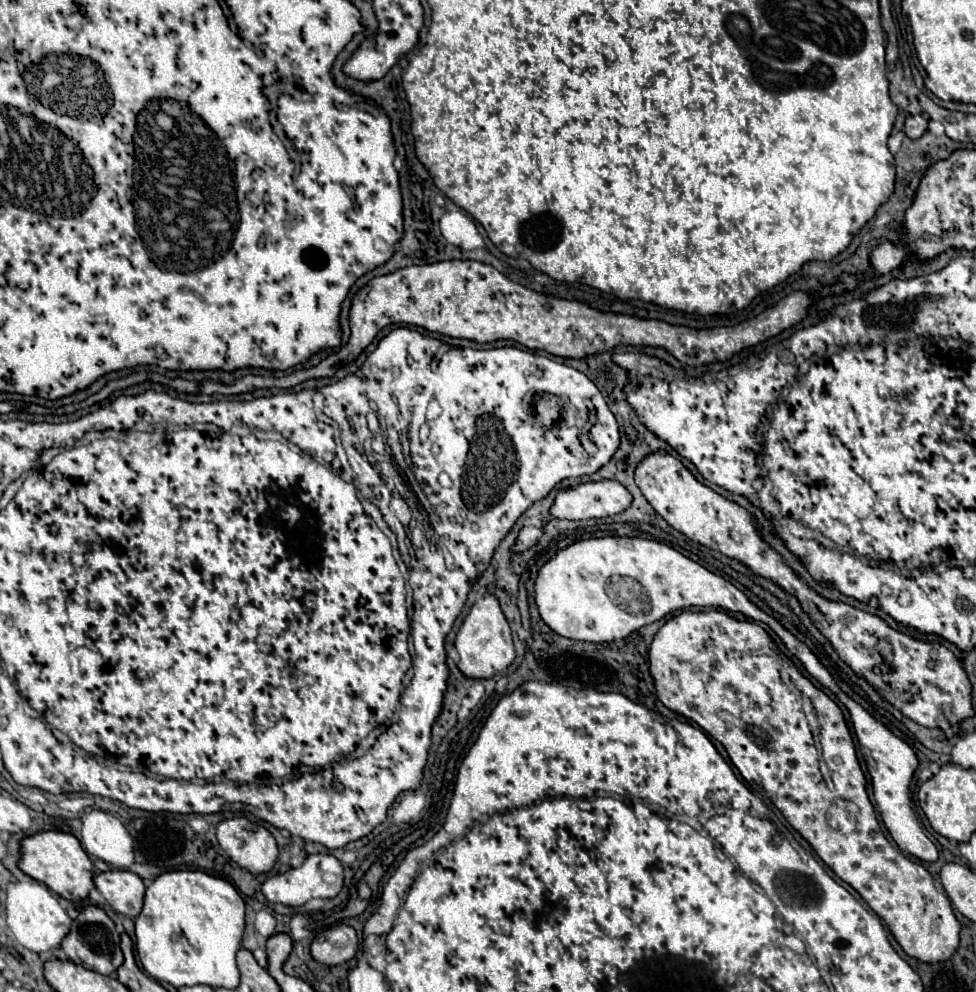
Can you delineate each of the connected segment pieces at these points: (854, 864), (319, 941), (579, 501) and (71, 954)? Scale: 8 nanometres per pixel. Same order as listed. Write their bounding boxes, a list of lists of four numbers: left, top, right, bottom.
[[648,608,960,962],[310,924,358,966],[552,480,632,520],[62,904,124,974]]

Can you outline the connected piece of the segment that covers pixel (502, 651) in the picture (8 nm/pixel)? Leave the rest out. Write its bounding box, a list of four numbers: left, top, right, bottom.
[454,596,516,680]

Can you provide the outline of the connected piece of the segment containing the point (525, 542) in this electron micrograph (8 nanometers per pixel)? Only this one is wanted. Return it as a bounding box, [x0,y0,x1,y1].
[512,526,542,552]

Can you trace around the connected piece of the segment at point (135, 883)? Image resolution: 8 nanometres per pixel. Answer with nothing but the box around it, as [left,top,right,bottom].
[94,870,144,916]

